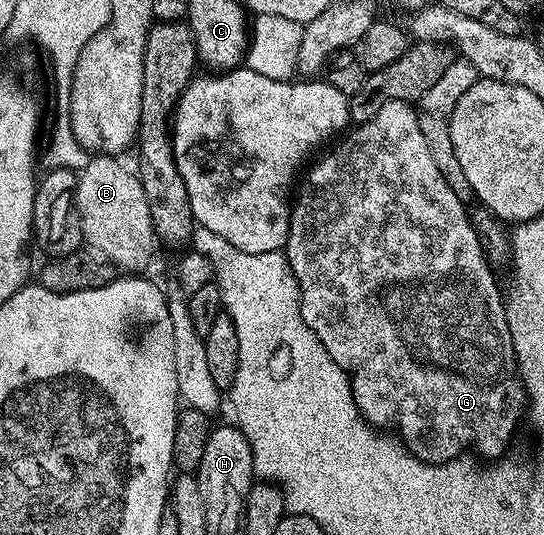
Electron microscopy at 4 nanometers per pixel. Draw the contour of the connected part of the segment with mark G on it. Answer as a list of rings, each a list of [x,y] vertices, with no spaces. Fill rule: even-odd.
[[[397,99],[386,101],[370,122],[359,124],[355,130],[345,143],[338,144],[321,163],[313,165],[304,188],[301,191],[299,188],[292,204],[286,254],[300,286],[302,317],[318,341],[322,341],[326,353],[330,353],[330,357],[341,367],[352,370],[352,396],[360,414],[373,428],[381,429],[387,423],[396,423],[404,446],[425,463],[446,463],[464,453],[467,447],[476,447],[478,454],[485,455],[485,460],[499,460],[507,452],[504,450],[516,431],[520,414],[525,414],[526,396],[524,381],[516,370],[516,354],[508,328],[506,303],[502,295],[500,299],[500,287],[488,268],[490,260],[480,241],[480,234],[472,224],[469,208],[464,208],[465,200],[460,199],[454,189],[450,189],[446,177],[442,177],[442,172],[438,170],[438,164],[426,145],[426,137],[422,137],[420,115],[412,103]]]

